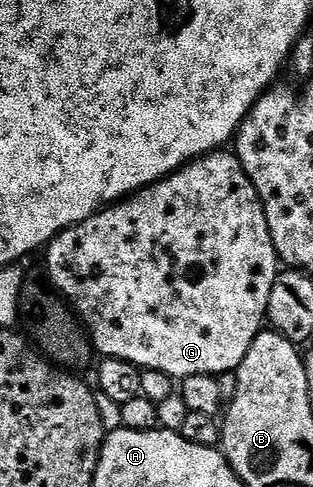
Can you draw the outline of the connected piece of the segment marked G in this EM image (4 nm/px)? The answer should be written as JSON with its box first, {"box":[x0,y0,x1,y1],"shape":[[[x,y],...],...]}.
{"box":[44,151,280,379],"shape":[[[215,151],[206,154],[205,157],[198,157],[191,161],[188,165],[183,165],[175,173],[168,177],[163,177],[161,181],[157,181],[155,185],[148,185],[144,189],[138,190],[137,193],[131,193],[129,197],[114,202],[113,205],[107,205],[98,210],[88,219],[84,219],[75,225],[69,225],[63,229],[61,233],[57,233],[51,240],[49,245],[45,246],[44,254],[46,253],[46,269],[48,280],[67,302],[76,310],[85,330],[90,334],[90,340],[97,352],[103,358],[115,357],[116,359],[124,359],[128,363],[138,366],[139,369],[151,369],[152,371],[164,371],[170,377],[181,379],[183,377],[191,377],[192,375],[208,375],[209,373],[219,375],[224,372],[232,372],[237,370],[238,364],[244,359],[244,355],[248,355],[248,347],[252,347],[252,343],[256,339],[256,335],[263,332],[264,326],[267,324],[266,312],[268,311],[268,299],[272,299],[272,287],[276,283],[280,272],[280,258],[278,252],[274,250],[272,243],[272,231],[268,227],[268,215],[264,215],[264,207],[260,195],[256,191],[256,187],[252,187],[252,179],[248,179],[248,175],[244,171],[244,167],[238,162],[237,156],[233,152]]]}

